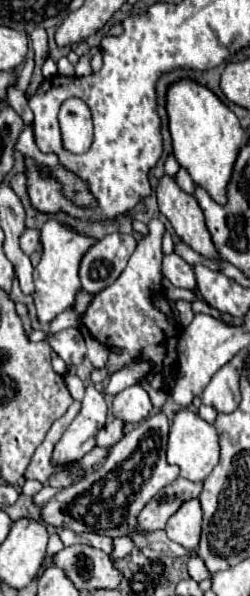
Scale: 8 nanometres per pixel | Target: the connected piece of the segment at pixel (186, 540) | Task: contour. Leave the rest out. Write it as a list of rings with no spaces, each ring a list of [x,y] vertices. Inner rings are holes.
[[[199,500],[185,502],[167,522],[167,536],[187,550],[197,550],[201,536],[201,504]]]

